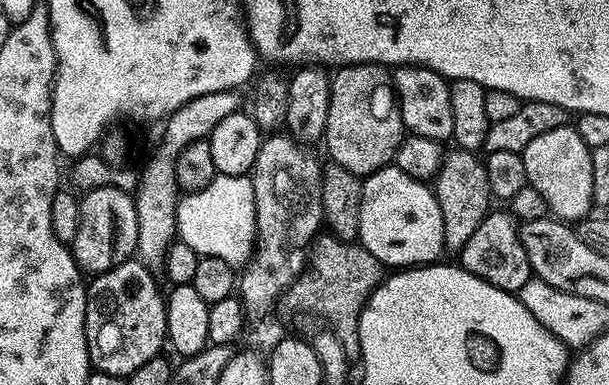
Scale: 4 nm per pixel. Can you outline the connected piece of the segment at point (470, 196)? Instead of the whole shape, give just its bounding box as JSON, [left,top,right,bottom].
[432,147,492,253]

